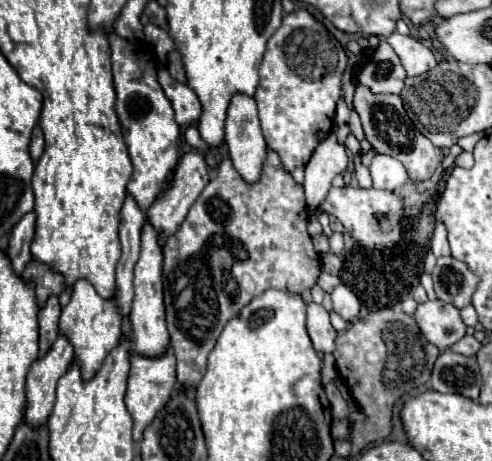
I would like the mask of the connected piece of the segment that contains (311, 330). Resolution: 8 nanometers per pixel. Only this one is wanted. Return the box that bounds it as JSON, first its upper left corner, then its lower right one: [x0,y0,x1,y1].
[307,303,337,353]

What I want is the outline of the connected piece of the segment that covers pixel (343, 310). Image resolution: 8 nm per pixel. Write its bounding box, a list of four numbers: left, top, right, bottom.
[331,285,361,321]

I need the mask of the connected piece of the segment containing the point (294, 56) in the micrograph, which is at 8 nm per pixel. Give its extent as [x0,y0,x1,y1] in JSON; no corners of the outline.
[255,9,345,173]

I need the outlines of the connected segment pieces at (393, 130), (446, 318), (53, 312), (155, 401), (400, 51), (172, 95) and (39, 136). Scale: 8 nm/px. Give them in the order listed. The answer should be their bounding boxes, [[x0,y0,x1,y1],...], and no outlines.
[[353,85,439,183],[413,299,467,351],[39,295,61,357],[125,347,175,443],[387,33,437,77],[157,65,201,127],[31,125,43,163]]

